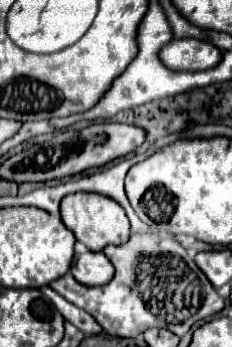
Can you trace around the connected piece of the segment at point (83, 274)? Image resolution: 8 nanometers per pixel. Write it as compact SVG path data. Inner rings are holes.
M83 252L75 258L71 274L79 284L103 286L113 276L113 264L103 256L103 252Z

